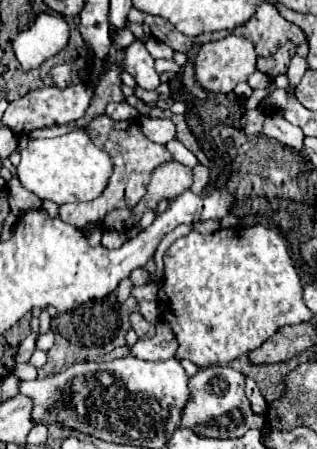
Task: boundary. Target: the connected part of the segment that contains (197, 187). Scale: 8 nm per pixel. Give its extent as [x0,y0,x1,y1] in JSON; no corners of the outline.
[192,164,208,194]

